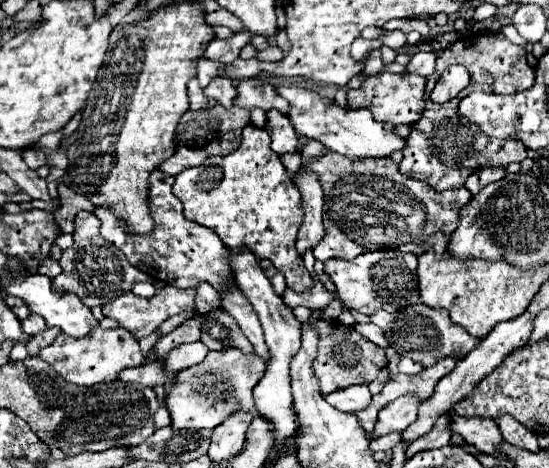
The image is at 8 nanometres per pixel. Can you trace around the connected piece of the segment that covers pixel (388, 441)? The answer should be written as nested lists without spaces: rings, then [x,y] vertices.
[[[391,432],[391,434],[383,436],[383,438],[373,438],[373,440],[371,440],[371,450],[373,450],[373,452],[379,452],[379,450],[389,452],[389,450],[393,450],[399,442],[401,442],[401,434]]]

